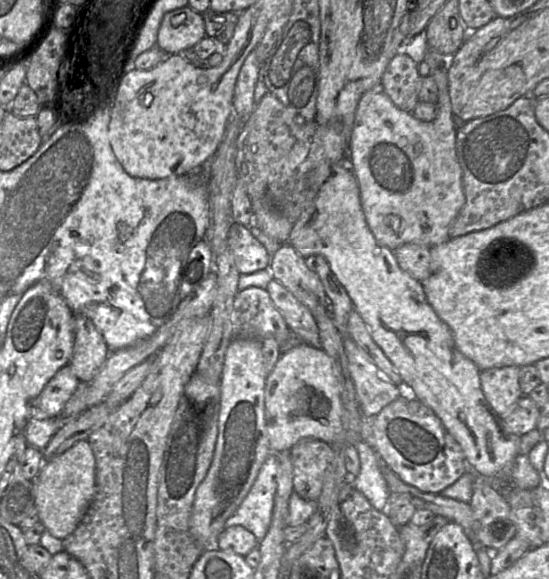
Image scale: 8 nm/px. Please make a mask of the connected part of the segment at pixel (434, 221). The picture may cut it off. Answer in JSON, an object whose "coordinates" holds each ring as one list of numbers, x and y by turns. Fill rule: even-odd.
{"coordinates":[[427,47,424,56,423,62,426,62,428,64,430,69,430,76,433,77,438,88,438,100,436,103,437,115,434,118,434,120,430,122,421,121,417,119,413,115,413,113,399,109,391,101,391,99,383,92,381,86,377,89,372,89,365,92,362,95,356,109,354,124,352,127,349,141,349,149,348,149,349,164,358,182,361,205,365,215,366,223,370,231,374,235,379,245,387,247,393,251,396,250,398,247,407,243,423,245,431,248,448,240,450,238,449,237,450,226,465,202,465,194,462,185,462,168,460,166,456,152,457,128,454,123,454,114,451,108,451,102,448,92,447,71,450,66,450,57,452,56,442,55,437,51,430,49,429,47]]}

